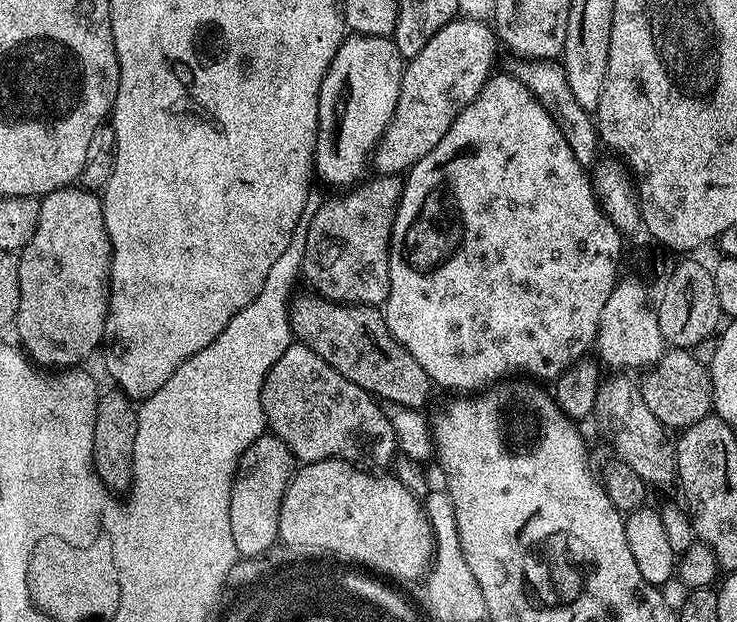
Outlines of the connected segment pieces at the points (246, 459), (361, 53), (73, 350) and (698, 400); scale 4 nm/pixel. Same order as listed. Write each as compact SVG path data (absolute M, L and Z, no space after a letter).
M265 434L254 441L242 454L236 467L236 477L230 490L230 534L234 534L234 546L241 557L262 556L277 547L280 540L280 511L282 498L294 475L294 457L288 444L278 437Z
M355 34L345 35L344 41L338 46L338 54L334 54L334 62L330 62L330 70L326 74L326 78L320 87L320 97L318 98L318 130L316 131L316 158L314 161L314 172L317 177L320 176L328 184L348 184L344 186L352 186L357 183L356 180L364 172L364 164L369 163L370 157L383 136L386 126L390 122L390 118L394 114L394 106L398 106L398 90L402 82L402 74L404 73L404 65L406 61L401 56L400 51L396 49L395 40L386 36L358 36Z
M83 186L54 190L40 200L38 230L19 253L18 310L14 329L20 335L23 351L37 365L48 370L63 370L79 365L101 347L108 317L108 285L112 279L112 243L104 221L104 206L95 191Z
M669 347L643 375L645 375L644 381L641 379L638 384L640 397L646 402L646 406L650 406L650 414L654 414L654 418L658 418L658 422L664 425L665 429L683 430L694 422L706 418L713 411L712 378L709 369L700 365L697 359L692 356L691 351Z

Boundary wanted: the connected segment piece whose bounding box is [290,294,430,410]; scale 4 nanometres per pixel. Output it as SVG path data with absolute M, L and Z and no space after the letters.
M311 294L312 296L300 296L297 295L290 304L290 319L292 321L292 335L299 343L304 344L310 350L314 350L314 354L318 354L318 358L322 358L322 362L326 362L334 370L338 370L338 374L342 374L342 378L346 378L350 382L354 382L354 386L358 386L362 390L371 392L379 401L385 402L389 405L400 405L402 407L423 409L426 396L428 394L428 388L430 389L430 381L426 370L422 370L422 366L418 366L418 362L414 362L414 358L407 352L407 350L397 342L394 338L394 334L390 334L390 326L386 326L384 321L383 311L379 307L370 304L342 304L338 300L329 300L327 296L321 296L319 294Z

